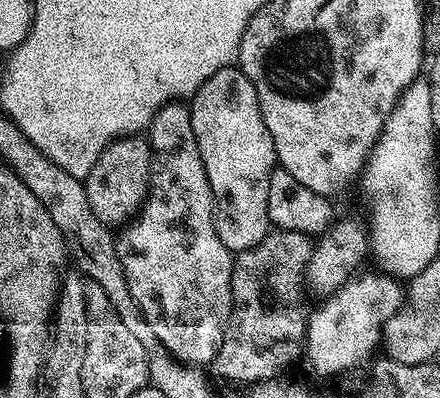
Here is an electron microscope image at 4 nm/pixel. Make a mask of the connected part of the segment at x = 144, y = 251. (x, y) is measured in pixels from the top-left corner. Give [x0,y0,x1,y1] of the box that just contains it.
[118,99,234,367]

